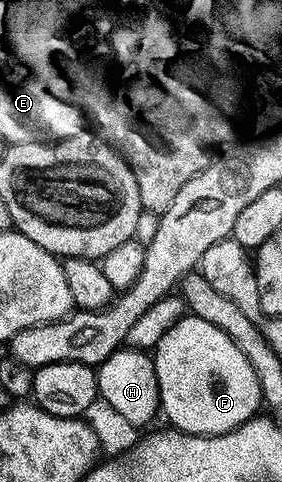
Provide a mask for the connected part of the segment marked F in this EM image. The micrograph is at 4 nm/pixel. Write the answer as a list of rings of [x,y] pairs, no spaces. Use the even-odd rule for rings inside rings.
[[[191,314],[182,317],[164,338],[152,349],[152,359],[156,370],[156,382],[160,386],[160,412],[171,420],[179,432],[190,432],[193,436],[218,436],[239,428],[251,419],[263,403],[261,386],[249,364],[249,358],[240,352],[228,334],[209,322],[204,322]]]

